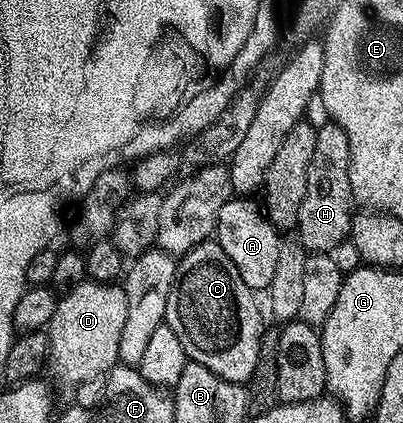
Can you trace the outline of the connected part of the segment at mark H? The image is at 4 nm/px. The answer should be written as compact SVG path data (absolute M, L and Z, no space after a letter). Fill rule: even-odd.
M331 122L316 129L314 158L310 158L306 178L306 198L298 210L298 240L312 254L330 254L339 243L349 239L354 215L350 190L350 146L346 134Z

